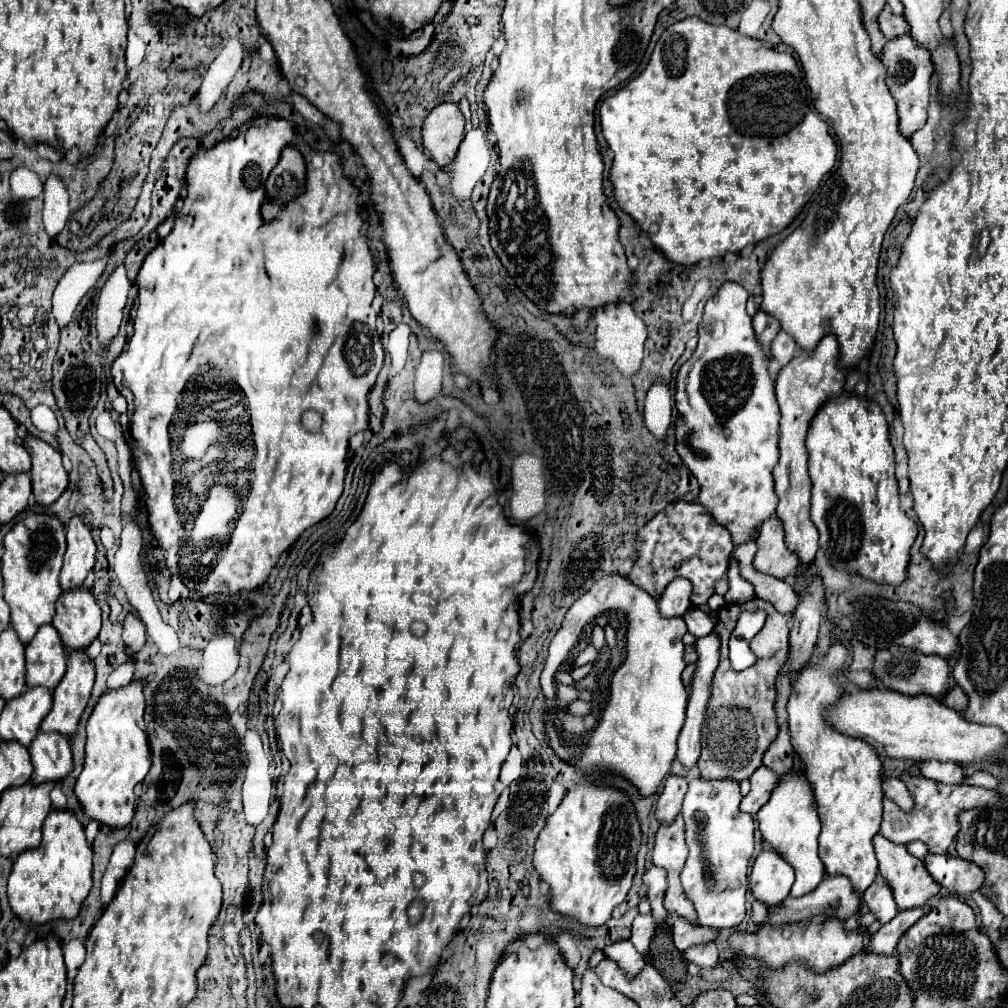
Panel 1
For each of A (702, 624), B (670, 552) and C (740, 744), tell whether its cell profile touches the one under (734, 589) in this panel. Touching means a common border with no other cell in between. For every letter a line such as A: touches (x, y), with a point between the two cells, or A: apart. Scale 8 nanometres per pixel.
A: apart
B: touches (727, 563)
C: touches (741, 603)

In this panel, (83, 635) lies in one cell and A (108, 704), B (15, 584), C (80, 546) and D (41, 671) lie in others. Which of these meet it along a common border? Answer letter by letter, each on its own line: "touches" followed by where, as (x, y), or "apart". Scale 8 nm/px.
A: apart
B: touches (55, 606)
C: touches (73, 588)
D: touches (59, 637)

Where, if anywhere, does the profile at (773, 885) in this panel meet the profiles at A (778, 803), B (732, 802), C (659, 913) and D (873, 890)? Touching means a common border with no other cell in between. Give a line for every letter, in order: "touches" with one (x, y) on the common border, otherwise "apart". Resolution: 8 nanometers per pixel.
A: touches (787, 861)
B: touches (748, 875)
C: apart
D: apart

